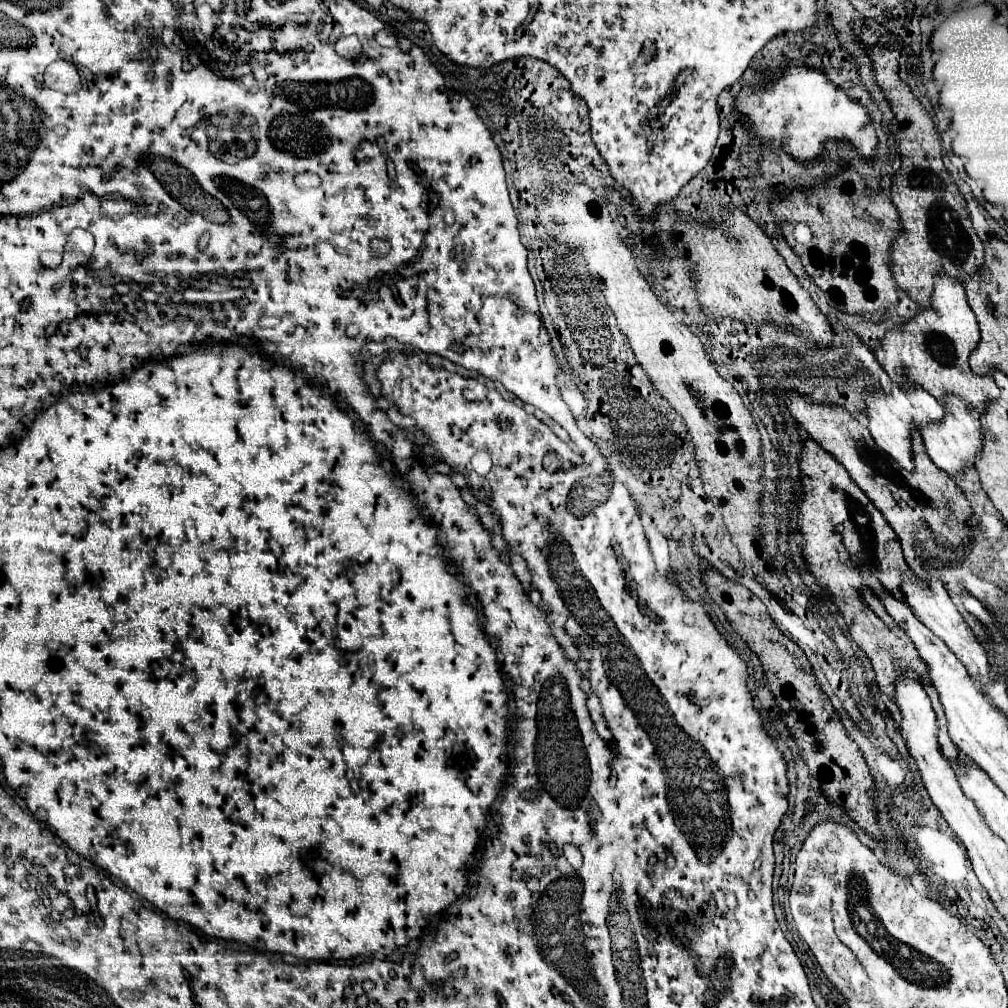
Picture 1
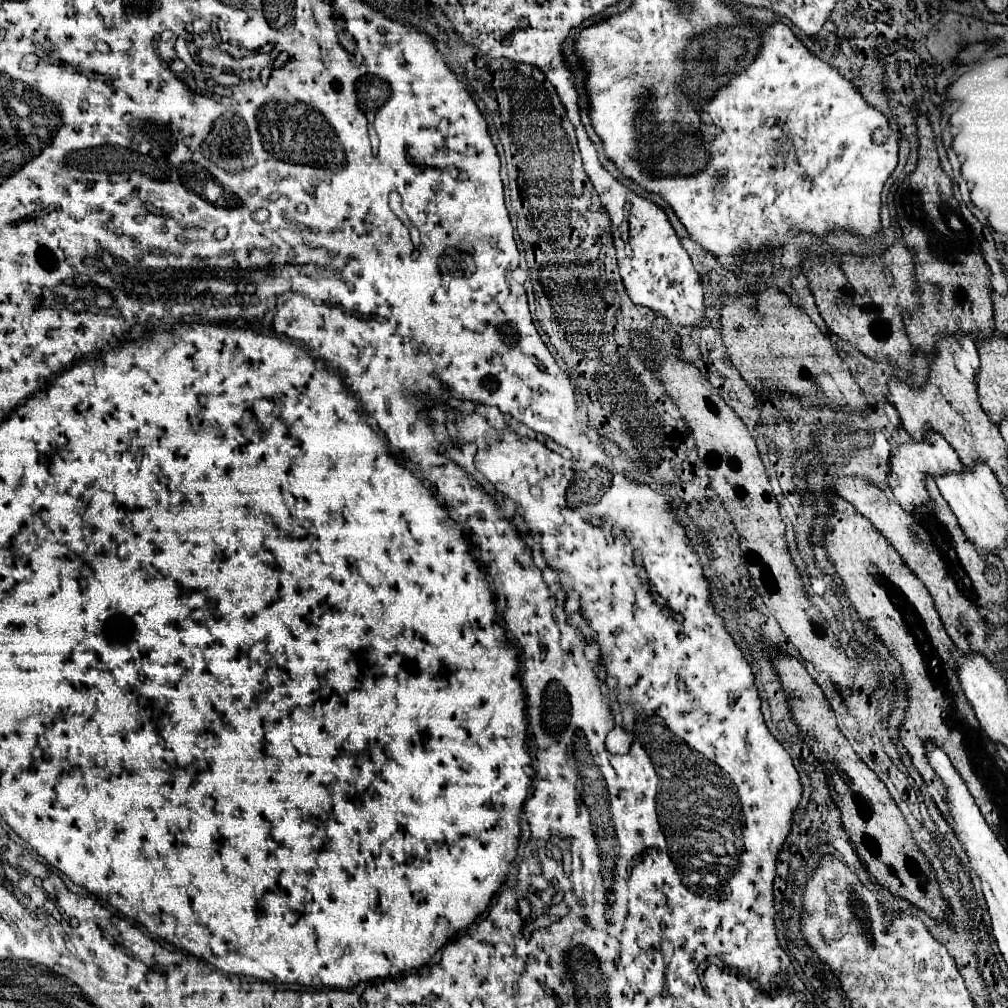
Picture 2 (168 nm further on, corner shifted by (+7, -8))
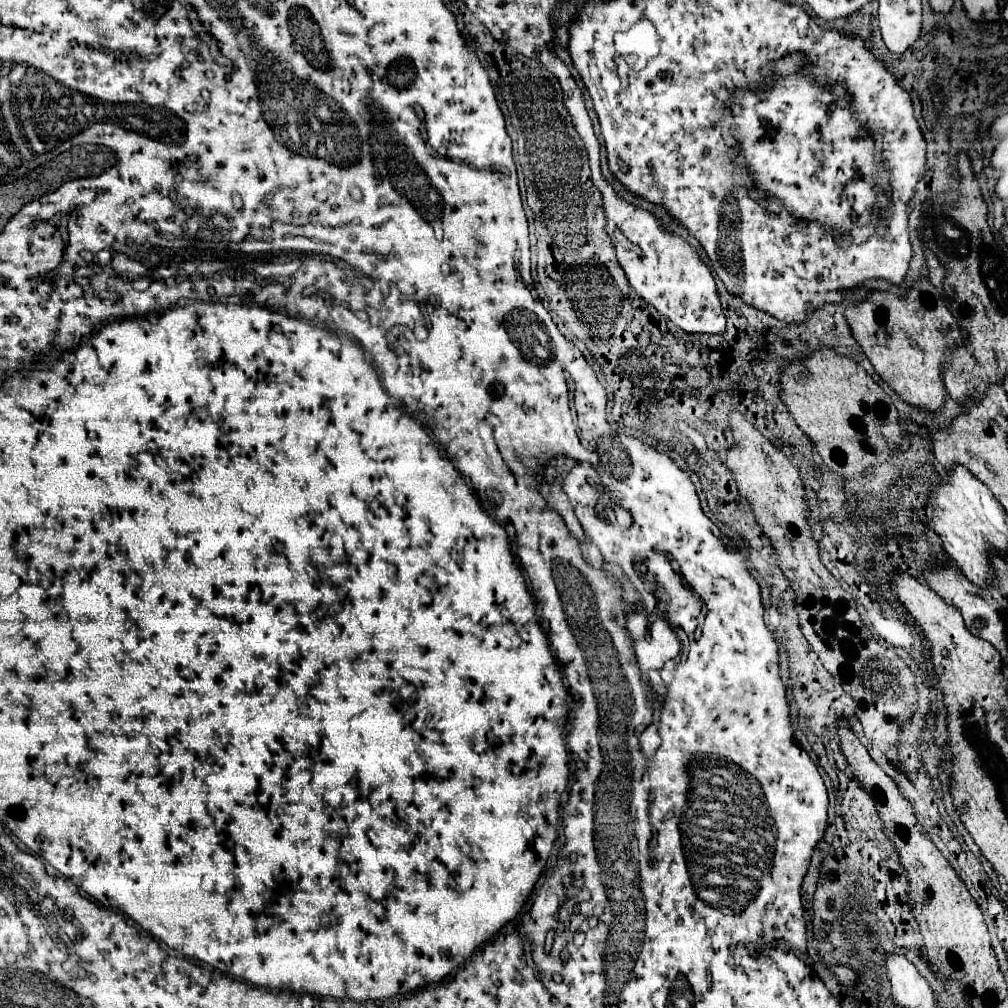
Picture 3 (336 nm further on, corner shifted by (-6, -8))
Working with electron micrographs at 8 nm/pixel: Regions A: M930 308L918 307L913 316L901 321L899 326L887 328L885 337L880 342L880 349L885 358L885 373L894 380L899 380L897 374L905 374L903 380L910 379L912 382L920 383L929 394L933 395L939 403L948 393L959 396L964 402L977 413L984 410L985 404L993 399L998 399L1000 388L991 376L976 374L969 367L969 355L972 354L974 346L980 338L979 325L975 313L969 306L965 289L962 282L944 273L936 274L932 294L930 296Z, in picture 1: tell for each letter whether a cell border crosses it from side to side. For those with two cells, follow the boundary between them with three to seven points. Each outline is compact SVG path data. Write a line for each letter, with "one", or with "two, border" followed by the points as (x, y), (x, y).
A: one

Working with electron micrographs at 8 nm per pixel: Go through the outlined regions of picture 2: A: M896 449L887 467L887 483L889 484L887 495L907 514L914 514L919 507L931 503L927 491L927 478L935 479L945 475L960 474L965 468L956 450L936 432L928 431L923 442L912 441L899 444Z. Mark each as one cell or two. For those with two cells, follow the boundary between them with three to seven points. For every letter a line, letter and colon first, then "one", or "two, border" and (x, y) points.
A: one

